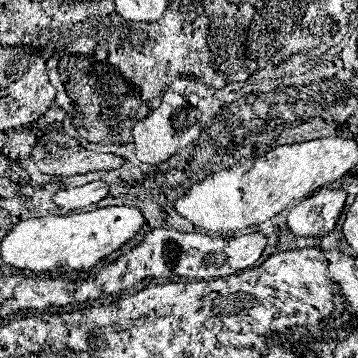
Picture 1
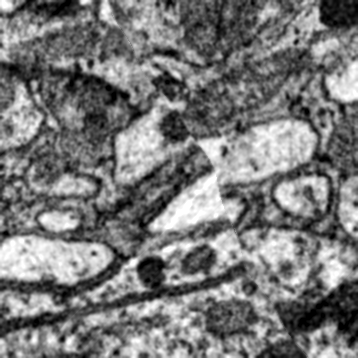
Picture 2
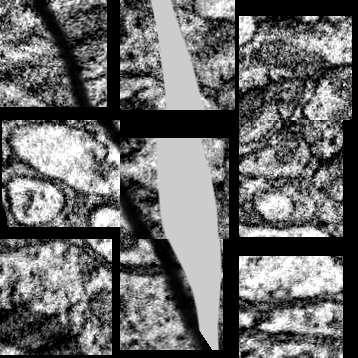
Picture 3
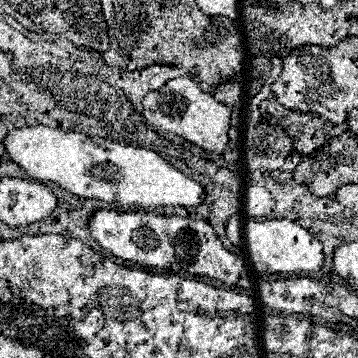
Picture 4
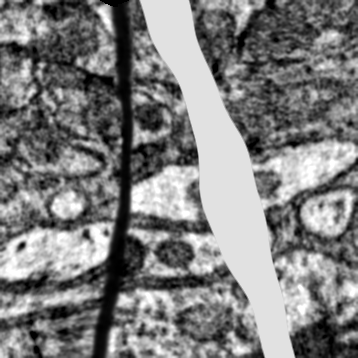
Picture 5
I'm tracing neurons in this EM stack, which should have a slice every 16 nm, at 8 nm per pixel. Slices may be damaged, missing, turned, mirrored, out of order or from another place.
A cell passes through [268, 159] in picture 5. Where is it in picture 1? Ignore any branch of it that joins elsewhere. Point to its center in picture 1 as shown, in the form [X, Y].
[267, 190]

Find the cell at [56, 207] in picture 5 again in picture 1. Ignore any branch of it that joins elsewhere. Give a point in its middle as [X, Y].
[77, 198]

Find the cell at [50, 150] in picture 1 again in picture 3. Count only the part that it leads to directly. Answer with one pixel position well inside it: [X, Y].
[286, 154]

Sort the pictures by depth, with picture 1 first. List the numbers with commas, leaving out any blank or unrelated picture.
1, 2, 3, 4, 5

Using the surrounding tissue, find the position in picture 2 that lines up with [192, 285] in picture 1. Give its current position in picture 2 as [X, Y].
[183, 295]

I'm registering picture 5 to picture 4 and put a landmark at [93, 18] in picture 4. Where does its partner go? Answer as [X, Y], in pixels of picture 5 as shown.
[269, 31]

